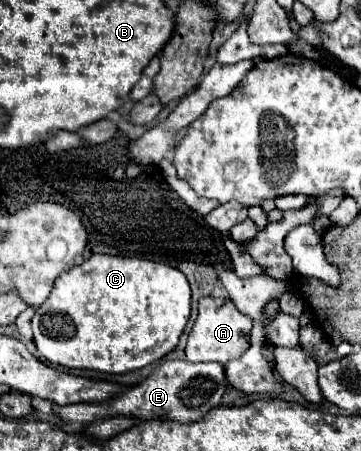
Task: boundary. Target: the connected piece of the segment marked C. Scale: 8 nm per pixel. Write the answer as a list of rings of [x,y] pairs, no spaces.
[[[92,255],[82,265],[62,273],[54,281],[50,297],[32,317],[34,343],[38,353],[54,365],[68,369],[88,369],[100,373],[130,373],[168,355],[190,317],[190,285],[182,271],[138,257]]]

